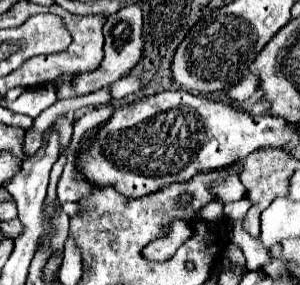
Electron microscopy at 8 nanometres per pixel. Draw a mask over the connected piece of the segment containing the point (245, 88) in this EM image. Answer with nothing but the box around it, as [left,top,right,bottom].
[228,71,260,103]

